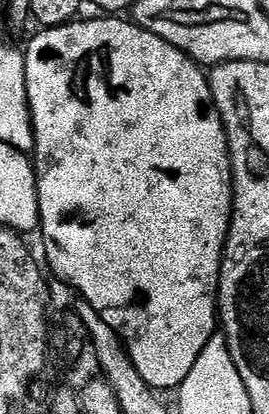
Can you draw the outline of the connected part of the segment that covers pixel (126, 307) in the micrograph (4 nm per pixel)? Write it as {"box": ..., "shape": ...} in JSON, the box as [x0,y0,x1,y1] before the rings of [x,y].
{"box":[24,16,233,392],"shape":[[[99,16],[103,18],[91,18],[88,22],[72,20],[66,22],[64,26],[53,26],[40,29],[39,35],[25,47],[24,70],[25,80],[27,81],[28,104],[31,108],[32,128],[35,132],[35,146],[33,149],[33,163],[36,176],[37,196],[40,202],[41,233],[43,232],[43,250],[47,253],[47,262],[51,265],[51,270],[63,282],[68,282],[73,289],[79,290],[78,297],[84,302],[88,302],[93,309],[101,316],[109,328],[113,328],[116,334],[123,340],[123,345],[127,347],[127,352],[131,356],[131,363],[141,372],[141,376],[146,380],[147,385],[156,392],[163,390],[174,391],[185,380],[190,369],[193,368],[202,349],[205,348],[207,341],[217,330],[217,303],[219,301],[219,267],[223,264],[223,245],[227,243],[227,229],[231,227],[231,208],[233,205],[233,179],[231,177],[231,155],[227,149],[227,131],[223,129],[223,119],[219,117],[218,110],[215,109],[211,100],[211,83],[208,75],[201,69],[199,63],[194,62],[190,56],[183,54],[173,44],[161,40],[153,32],[143,29],[142,26],[134,21],[128,20],[123,16]]]}

